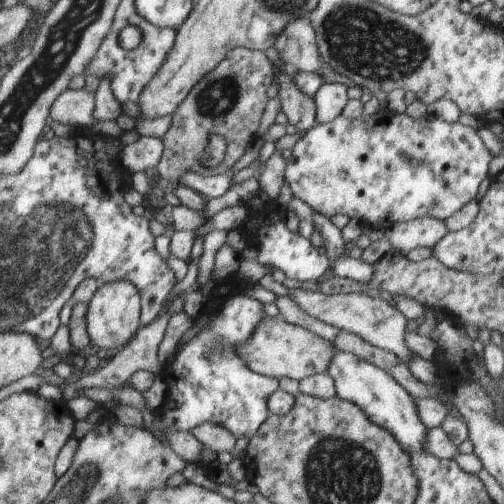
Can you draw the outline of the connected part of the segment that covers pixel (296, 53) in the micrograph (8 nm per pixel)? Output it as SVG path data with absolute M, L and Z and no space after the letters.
M297 18L289 22L277 39L275 48L289 69L317 73L321 68L323 58L310 18Z

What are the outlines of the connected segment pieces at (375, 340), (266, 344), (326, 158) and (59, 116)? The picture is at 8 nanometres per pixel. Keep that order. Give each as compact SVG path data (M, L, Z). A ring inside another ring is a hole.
M293 288L289 291L289 294L310 316L350 331L351 334L359 335L359 338L370 343L371 346L395 354L400 362L407 364L407 362L411 362L413 356L417 356L408 349L404 342L403 326L408 320L404 318L401 312L398 312L393 306L389 306L380 297L369 298L365 293L327 295L319 290L310 291L302 288Z
M267 316L249 340L239 342L236 348L229 348L232 355L241 358L255 373L274 377L276 380L287 377L298 382L309 376L328 372L335 350L336 347L329 340L306 330L305 327L289 323L281 316Z
M388 108L371 116L351 119L341 115L331 123L315 125L298 140L293 150L285 177L295 197L316 212L329 217L347 215L371 228L393 226L415 218L447 220L475 198L491 160L491 154L477 136L477 129L430 116L414 119L404 112L392 113Z
M85 88L68 89L55 100L49 117L55 122L68 125L75 132L79 128L85 128L87 118L91 118L95 107L95 93L85 90Z

